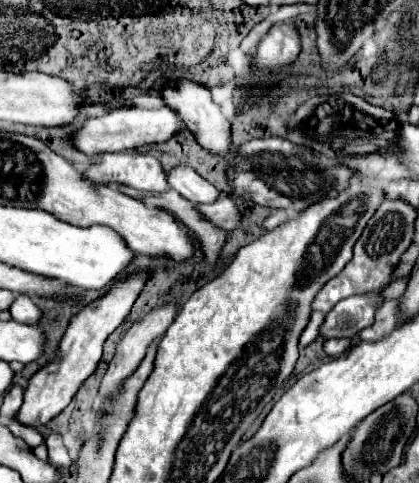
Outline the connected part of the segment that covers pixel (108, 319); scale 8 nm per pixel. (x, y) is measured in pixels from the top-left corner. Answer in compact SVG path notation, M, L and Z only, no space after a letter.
M138 270L136 274L116 282L110 292L106 292L98 300L86 304L78 314L72 316L72 320L70 320L70 324L68 324L62 340L60 340L56 358L52 362L48 362L46 366L42 366L28 380L28 388L26 388L26 394L24 394L24 404L16 414L16 418L22 424L28 424L28 426L46 424L48 420L58 416L70 404L70 400L76 394L76 390L80 388L80 384L96 370L98 360L102 358L102 346L104 346L106 338L130 314L132 304L136 302L136 298L140 296L140 292L142 292L142 288L148 280L150 280L150 274L146 270Z

